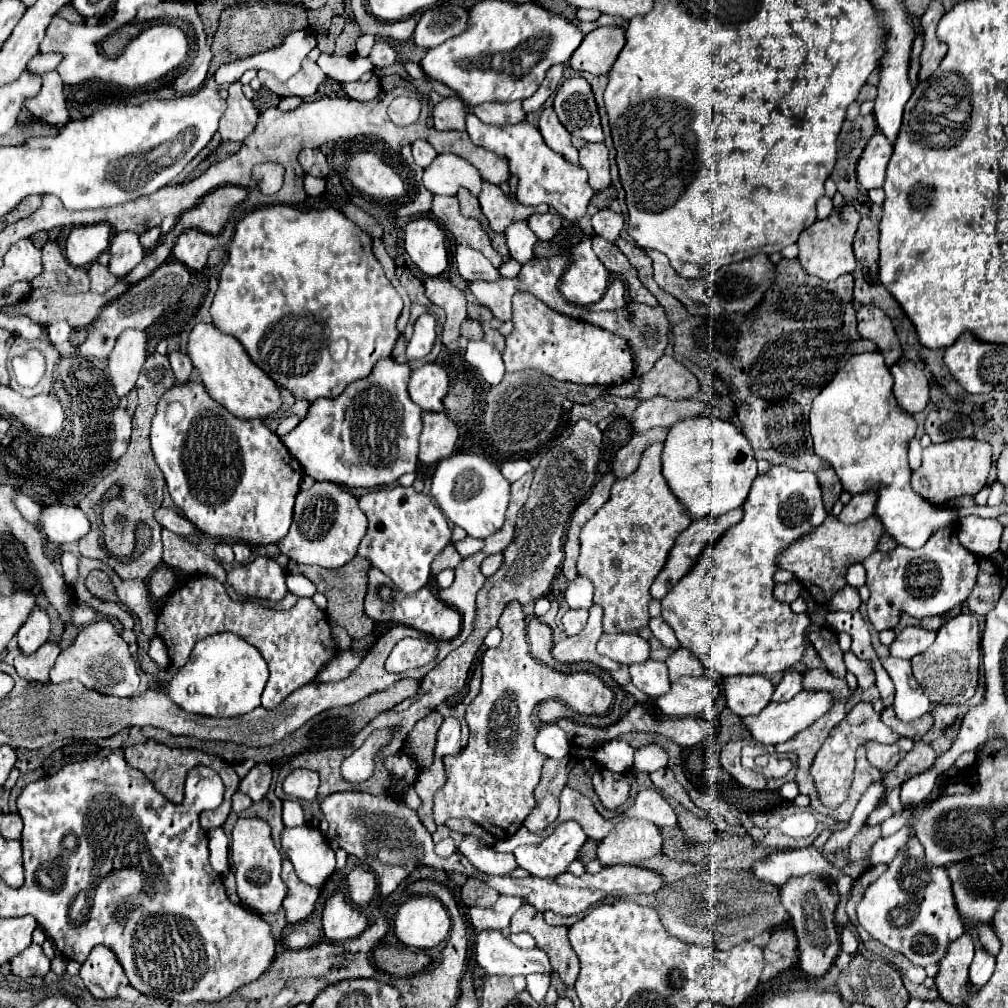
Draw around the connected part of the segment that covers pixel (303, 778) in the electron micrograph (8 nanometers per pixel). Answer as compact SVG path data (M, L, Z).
M295 769L284 781L284 793L294 799L314 800L318 796L320 778L309 769Z

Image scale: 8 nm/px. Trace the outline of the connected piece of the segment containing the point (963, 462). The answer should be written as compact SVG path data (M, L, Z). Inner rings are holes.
M952 439L940 445L930 445L922 451L922 465L912 471L912 489L928 503L944 503L962 495L976 495L986 487L986 479L992 463L992 447L978 439ZM922 477L928 479L928 487L922 485Z

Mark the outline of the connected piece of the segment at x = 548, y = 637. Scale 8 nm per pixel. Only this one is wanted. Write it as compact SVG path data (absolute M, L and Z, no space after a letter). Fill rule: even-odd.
M532 619L528 623L528 643L530 643L530 649L532 649L532 655L536 659L540 659L542 663L554 667L556 671L562 671L562 667L568 667L568 665L562 665L558 663L554 657L552 657L552 647L554 647L554 639L552 639L552 629L538 621L538 619Z

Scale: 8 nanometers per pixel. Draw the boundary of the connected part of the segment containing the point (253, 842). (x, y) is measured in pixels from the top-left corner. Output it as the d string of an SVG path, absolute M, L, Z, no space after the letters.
M238 819L232 831L232 861L236 865L236 883L240 901L256 913L276 913L288 893L280 877L280 851L274 847L270 827L262 819Z

